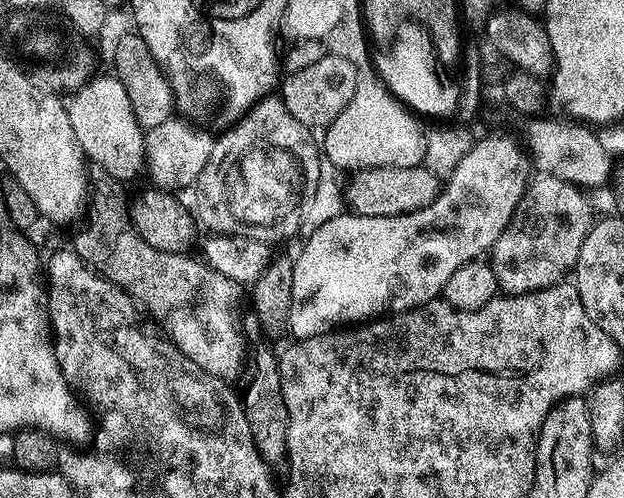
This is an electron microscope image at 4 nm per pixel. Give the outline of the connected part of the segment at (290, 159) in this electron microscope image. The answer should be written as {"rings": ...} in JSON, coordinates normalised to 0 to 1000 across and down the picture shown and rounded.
{"rings":[[[449,195],[420,197],[378,253],[346,279],[332,337],[313,367],[313,430],[321,452],[348,474],[442,488],[457,452],[484,436],[486,408],[508,376],[518,309],[510,279],[506,285],[495,269],[497,255],[473,241]]]}

